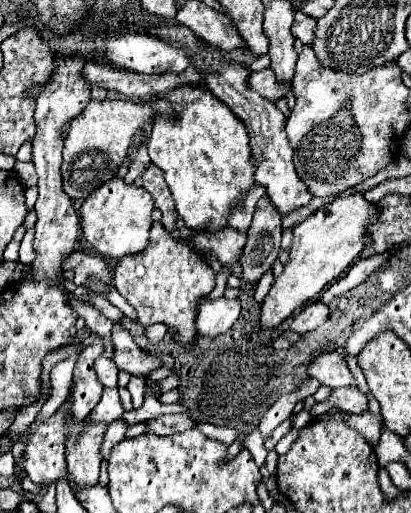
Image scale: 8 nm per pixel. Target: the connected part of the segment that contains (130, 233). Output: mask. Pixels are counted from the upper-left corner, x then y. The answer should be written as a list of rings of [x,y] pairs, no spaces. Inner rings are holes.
[[[114,176],[114,180],[108,180],[100,188],[96,188],[96,192],[92,192],[80,206],[80,226],[84,238],[106,258],[120,260],[122,256],[138,254],[148,244],[152,208],[154,200],[144,188],[126,184],[120,176]]]

